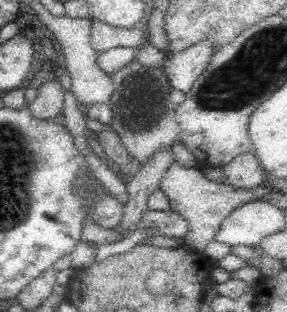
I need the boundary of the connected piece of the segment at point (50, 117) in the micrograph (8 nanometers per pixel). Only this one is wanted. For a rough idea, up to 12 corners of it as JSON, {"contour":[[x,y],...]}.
{"contour":[[58,73],[38,88],[30,115],[54,121],[63,111]]}

